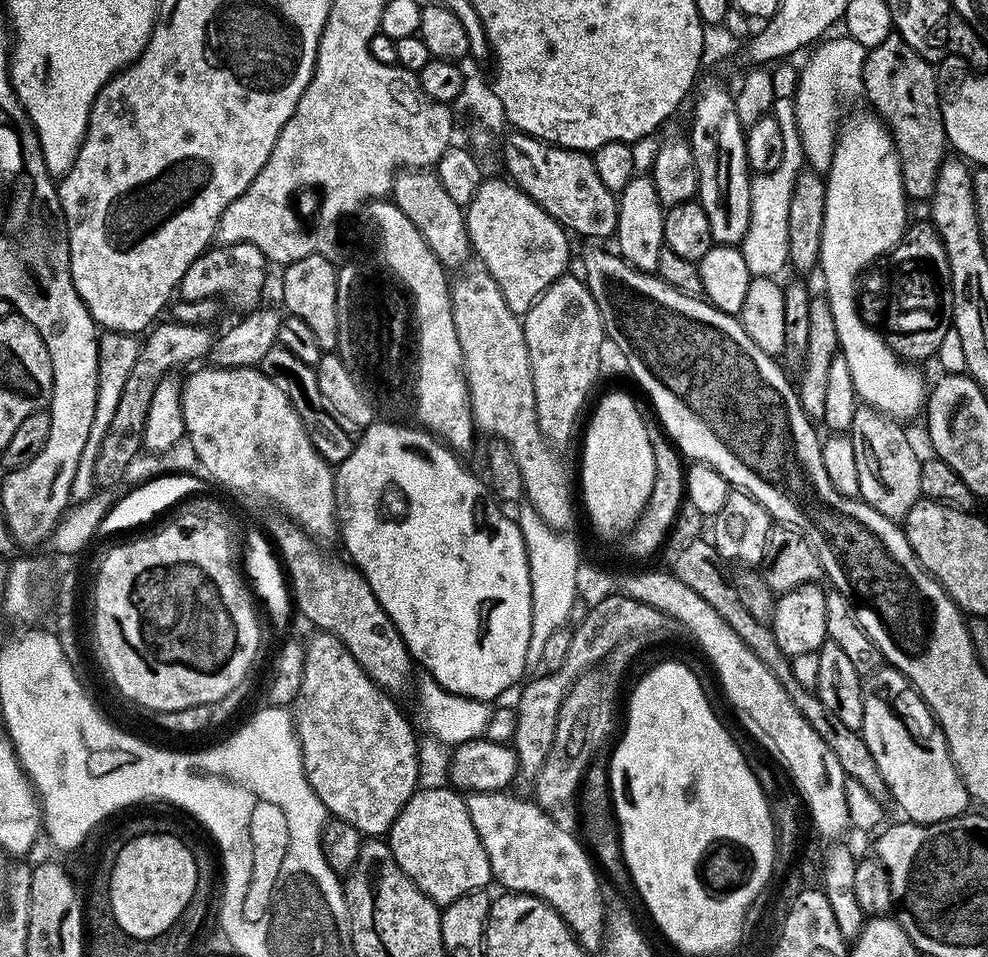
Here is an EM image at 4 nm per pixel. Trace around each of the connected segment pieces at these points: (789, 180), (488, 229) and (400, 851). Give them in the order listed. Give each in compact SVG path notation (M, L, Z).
M794 148L794 151L789 151L788 158L785 158L772 173L757 173L752 179L750 226L747 227L743 242L739 245L746 268L752 276L774 278L781 275L780 272L787 267L787 218L790 215L790 199L797 174L803 169L805 162L803 151Z
M481 179L478 190L472 201L466 206L468 240L471 251L480 260L479 263L494 278L494 282L502 290L502 298L506 298L506 306L517 314L529 312L536 304L539 296L553 284L559 276L565 275L568 268L569 233L542 206L538 206L515 184L504 180Z
M421 787L402 806L398 818L392 823L392 829L386 833L386 843L392 852L394 862L409 878L438 906L443 906L462 898L471 892L487 889L493 883L490 858L486 858L486 850L478 838L478 830L474 830L474 822L470 822L468 805L465 797L451 787Z

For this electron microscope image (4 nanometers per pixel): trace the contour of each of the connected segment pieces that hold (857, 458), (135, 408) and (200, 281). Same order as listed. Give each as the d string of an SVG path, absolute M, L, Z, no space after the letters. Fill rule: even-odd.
M861 403L854 410L850 435L854 442L854 463L858 465L859 499L870 505L878 514L897 522L921 500L920 466L922 456L916 453L908 436L895 424L887 412L879 412L869 404Z
M175 322L157 323L143 337L140 353L134 358L134 366L130 366L130 374L126 374L126 382L122 386L122 394L118 398L118 406L114 410L114 418L104 431L102 446L98 454L98 462L94 466L94 480L97 485L112 484L128 468L128 463L144 448L144 431L146 430L146 413L150 410L150 402L154 398L154 390L158 390L158 382L183 364L195 365L209 355L214 341L212 328L201 326L195 328L189 324Z
M249 244L221 245L208 249L186 270L180 280L179 297L183 300L204 300L220 297L227 300L256 300L266 280L268 261L257 247Z

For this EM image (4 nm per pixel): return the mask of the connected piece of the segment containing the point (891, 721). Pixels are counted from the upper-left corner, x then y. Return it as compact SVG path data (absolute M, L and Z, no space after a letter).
M881 666L869 676L863 677L864 693L862 694L862 710L864 726L862 735L866 746L870 746L870 754L874 754L874 762L878 762L878 771L888 787L888 795L905 812L907 819L913 824L937 824L943 820L953 820L969 811L970 797L958 770L952 761L946 738L928 703L913 688L896 668Z

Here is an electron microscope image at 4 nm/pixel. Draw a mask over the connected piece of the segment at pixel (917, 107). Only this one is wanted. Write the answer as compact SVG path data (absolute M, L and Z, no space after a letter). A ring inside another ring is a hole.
M898 35L887 36L878 46L867 49L863 76L863 95L868 96L871 111L884 121L889 132L892 133L894 151L900 160L900 173L904 179L904 195L909 201L931 201L932 188L936 185L936 171L939 170L950 145L948 135L944 129L944 119L940 109L940 86L938 72L933 61L922 58Z

